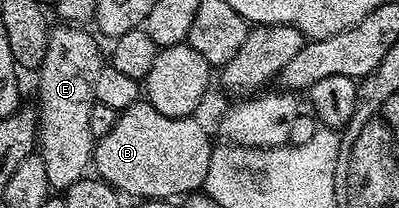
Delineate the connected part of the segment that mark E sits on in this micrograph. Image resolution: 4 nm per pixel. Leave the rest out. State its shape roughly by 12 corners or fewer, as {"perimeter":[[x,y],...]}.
{"perimeter":[[48,32],[38,153],[53,192],[94,159],[90,109],[106,65],[97,36]]}

